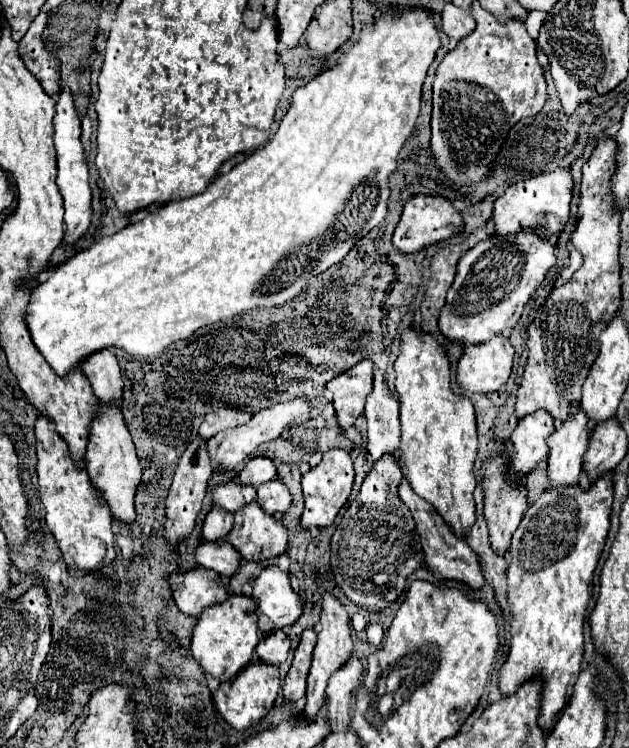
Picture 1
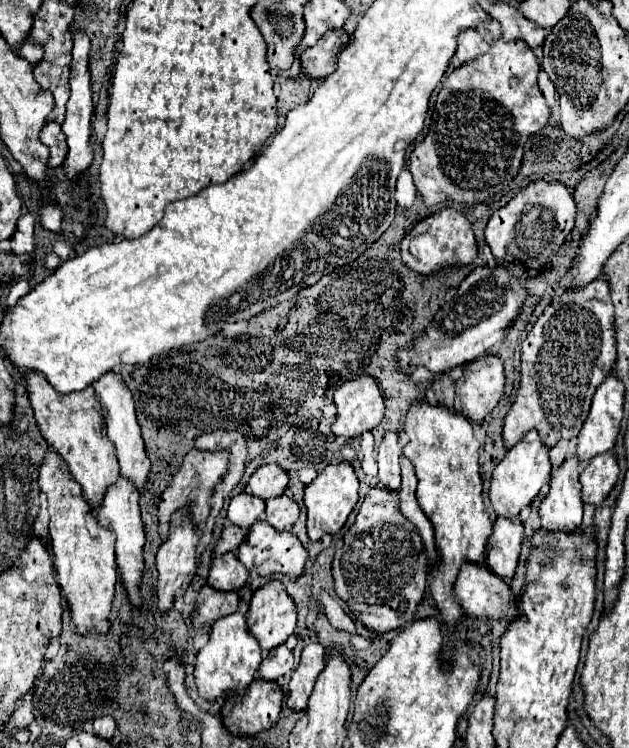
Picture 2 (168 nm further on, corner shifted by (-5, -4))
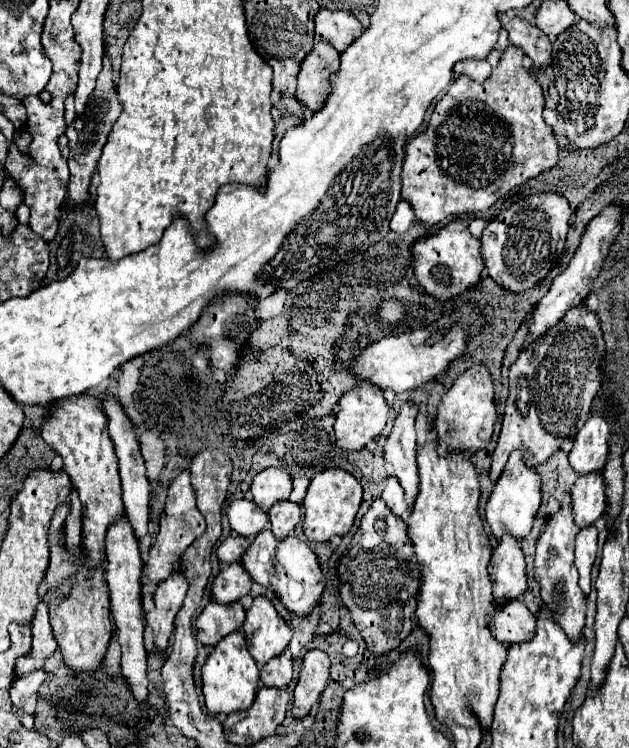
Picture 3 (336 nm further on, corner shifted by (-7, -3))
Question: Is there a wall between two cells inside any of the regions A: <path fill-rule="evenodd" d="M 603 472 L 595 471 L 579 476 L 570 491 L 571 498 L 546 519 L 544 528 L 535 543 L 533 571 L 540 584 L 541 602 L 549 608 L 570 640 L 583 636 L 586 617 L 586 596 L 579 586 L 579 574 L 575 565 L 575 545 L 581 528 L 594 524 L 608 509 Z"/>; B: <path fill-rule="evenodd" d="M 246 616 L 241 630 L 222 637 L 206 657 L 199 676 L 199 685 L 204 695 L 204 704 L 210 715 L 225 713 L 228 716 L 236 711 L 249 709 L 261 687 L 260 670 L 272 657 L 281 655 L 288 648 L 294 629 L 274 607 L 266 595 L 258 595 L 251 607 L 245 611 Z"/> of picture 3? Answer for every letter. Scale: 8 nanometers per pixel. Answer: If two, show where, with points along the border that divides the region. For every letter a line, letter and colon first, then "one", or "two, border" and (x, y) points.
A: two, border (570, 498), (573, 520), (581, 527)
B: two, border (241, 629), (245, 636), (245, 643), (249, 654), (260, 666)

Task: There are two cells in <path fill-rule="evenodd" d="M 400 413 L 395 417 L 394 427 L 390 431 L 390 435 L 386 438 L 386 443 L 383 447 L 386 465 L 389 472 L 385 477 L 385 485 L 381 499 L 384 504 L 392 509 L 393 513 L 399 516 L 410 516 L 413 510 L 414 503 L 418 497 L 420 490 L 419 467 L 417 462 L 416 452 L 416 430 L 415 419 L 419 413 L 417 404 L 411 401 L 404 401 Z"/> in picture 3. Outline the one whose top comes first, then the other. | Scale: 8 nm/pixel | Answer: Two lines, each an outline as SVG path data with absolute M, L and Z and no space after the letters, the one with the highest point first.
M404 401L400 413L395 417L394 427L386 438L383 447L386 465L389 472L396 475L404 491L407 510L405 517L410 516L420 490L419 467L416 452L415 419L419 413L417 404Z
M388 472L387 477L385 477L383 492L381 499L384 500L384 504L388 505L394 514L405 517L407 505L405 503L404 491L400 482L397 481L396 475Z

